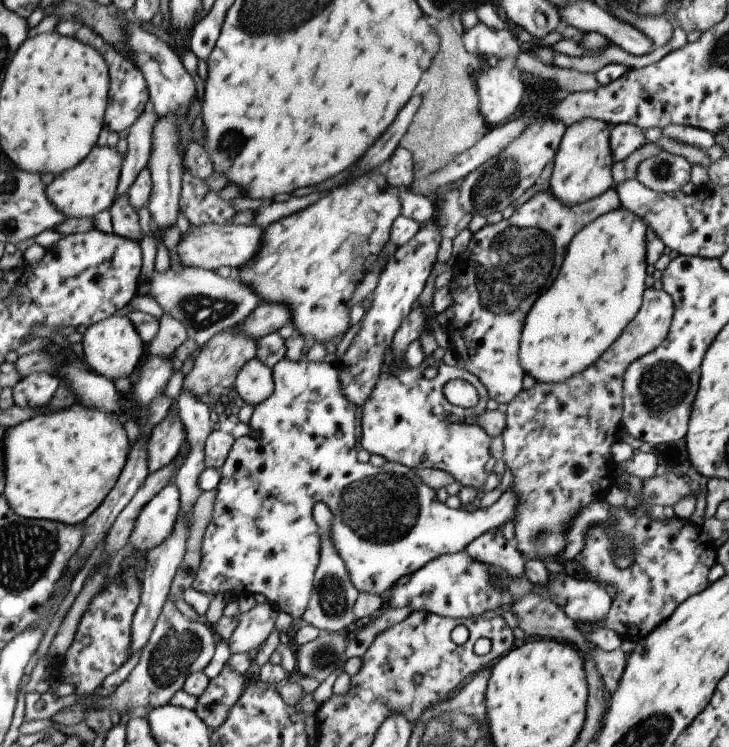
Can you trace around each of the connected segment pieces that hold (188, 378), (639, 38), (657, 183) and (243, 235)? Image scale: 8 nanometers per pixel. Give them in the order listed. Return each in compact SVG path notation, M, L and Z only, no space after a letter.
M235 328L215 333L200 349L194 365L183 375L180 390L190 391L203 404L220 408L222 391L225 388L232 391L237 371L248 360L254 358L255 341L255 339L241 335Z
M577 1L568 5L564 5L559 9L556 9L560 16L561 27L573 26L578 28L583 33L589 31L597 32L603 35L609 43L619 46L621 50L633 54L633 56L639 56L648 53L653 50L653 44L642 32L639 32L635 27L632 27L629 23L625 23L612 17L607 10L601 10L594 1Z
M666 151L643 159L636 168L636 178L656 193L672 193L690 181L690 163Z
M207 223L189 227L177 241L176 255L181 267L199 267L214 271L219 266L227 266L227 268L237 270L240 264L249 263L248 260L252 259L252 256L258 251L262 230L253 223L249 225Z

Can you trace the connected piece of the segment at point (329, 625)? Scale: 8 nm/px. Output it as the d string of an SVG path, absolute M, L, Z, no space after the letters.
M316 502L312 508L312 516L320 532L320 549L318 563L312 576L312 589L310 590L308 603L300 617L303 622L318 628L321 632L343 633L346 626L355 621L352 606L359 591L351 584L345 565L330 541L332 514L329 512L327 505Z

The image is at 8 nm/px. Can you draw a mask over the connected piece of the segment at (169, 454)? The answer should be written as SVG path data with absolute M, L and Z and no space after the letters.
M168 416L151 430L146 440L146 469L148 475L171 463L183 442L184 428L178 417Z

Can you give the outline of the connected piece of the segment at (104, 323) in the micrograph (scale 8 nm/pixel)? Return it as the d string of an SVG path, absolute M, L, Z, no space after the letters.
M125 315L105 317L89 325L84 333L76 338L82 344L83 358L87 368L111 382L123 376L131 378L145 355L145 344Z

